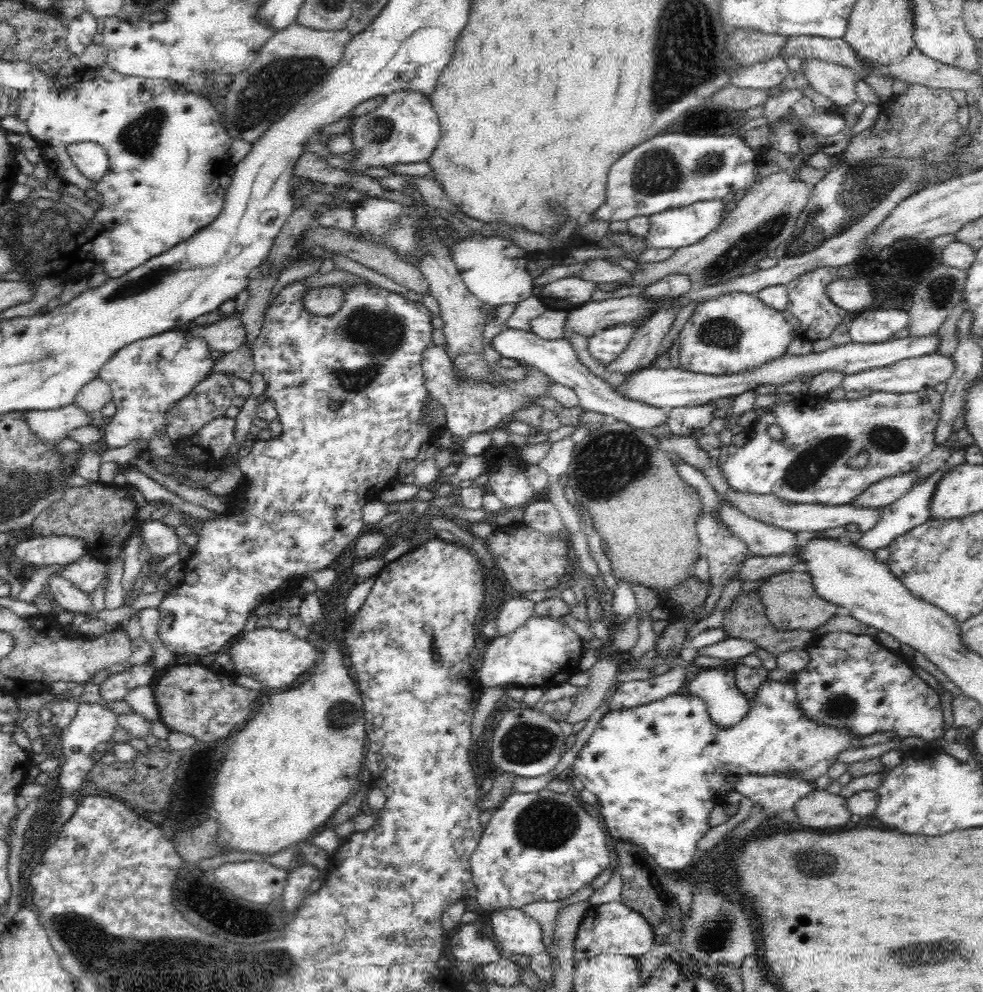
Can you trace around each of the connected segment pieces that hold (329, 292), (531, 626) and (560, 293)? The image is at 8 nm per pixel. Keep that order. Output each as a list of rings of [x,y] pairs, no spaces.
[[[340,286],[308,288],[302,296],[302,306],[313,315],[331,317],[343,305],[343,290]]]
[[[531,616],[516,630],[493,638],[485,648],[484,662],[477,670],[483,687],[553,687],[568,682],[580,671],[584,642],[576,631],[559,620],[560,616]]]
[[[572,275],[543,286],[538,299],[547,309],[569,311],[586,304],[594,290],[596,284],[585,276]]]

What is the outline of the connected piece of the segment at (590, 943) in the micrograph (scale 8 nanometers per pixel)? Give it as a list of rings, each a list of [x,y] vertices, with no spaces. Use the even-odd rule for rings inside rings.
[[[616,901],[592,906],[591,910],[586,910],[582,922],[578,924],[576,936],[574,936],[574,946],[572,946],[574,947],[574,950],[572,950],[574,970],[578,962],[586,957],[610,953],[639,958],[646,954],[653,946],[654,935],[652,935],[652,929],[642,918],[642,915]]]

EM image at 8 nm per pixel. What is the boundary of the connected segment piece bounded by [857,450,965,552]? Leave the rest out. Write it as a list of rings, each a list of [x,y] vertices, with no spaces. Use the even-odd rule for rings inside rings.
[[[960,450],[954,452],[948,457],[945,465],[930,475],[923,483],[914,485],[902,498],[896,500],[894,503],[890,503],[886,507],[882,509],[882,512],[879,514],[878,522],[874,528],[871,528],[868,532],[863,533],[860,540],[857,542],[858,546],[862,546],[872,552],[878,550],[878,548],[888,547],[888,544],[896,538],[896,536],[900,536],[900,534],[904,534],[909,530],[912,530],[915,526],[920,524],[924,524],[928,520],[929,514],[929,500],[932,497],[934,486],[936,486],[936,482],[940,480],[940,474],[944,474],[946,470],[950,470],[952,466],[956,466],[956,464],[964,464],[964,451]]]

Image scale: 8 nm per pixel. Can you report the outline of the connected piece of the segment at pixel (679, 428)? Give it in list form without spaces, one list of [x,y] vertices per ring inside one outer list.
[[[684,406],[670,409],[667,414],[667,424],[672,435],[692,436],[698,429],[705,430],[711,424],[715,409],[706,406]]]

